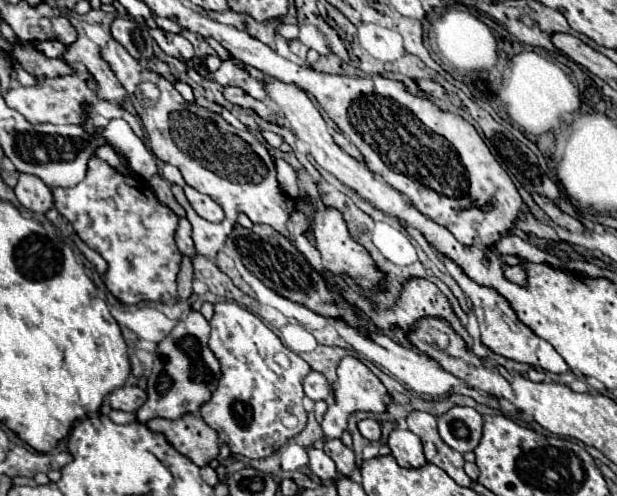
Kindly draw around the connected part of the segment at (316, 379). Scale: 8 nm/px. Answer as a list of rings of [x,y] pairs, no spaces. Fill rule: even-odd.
[[[309,372],[303,380],[303,390],[305,396],[309,396],[313,402],[317,400],[329,400],[331,394],[331,384],[327,382],[327,378],[321,372]]]

